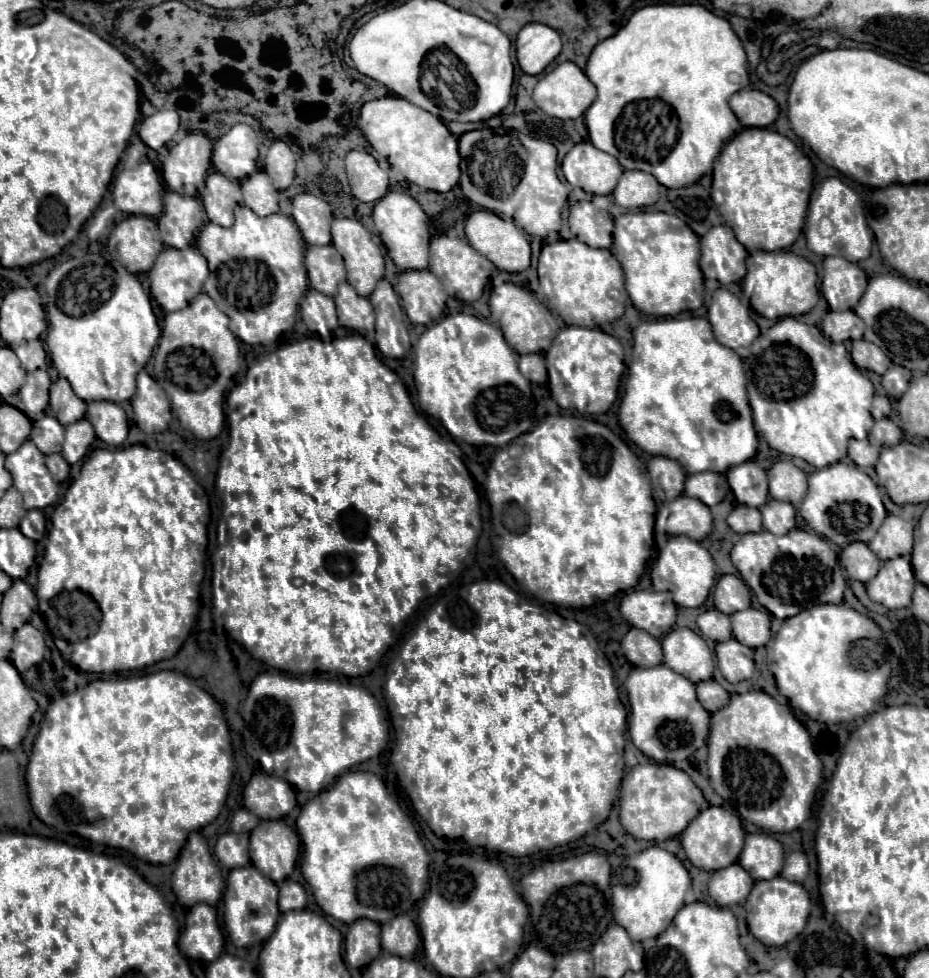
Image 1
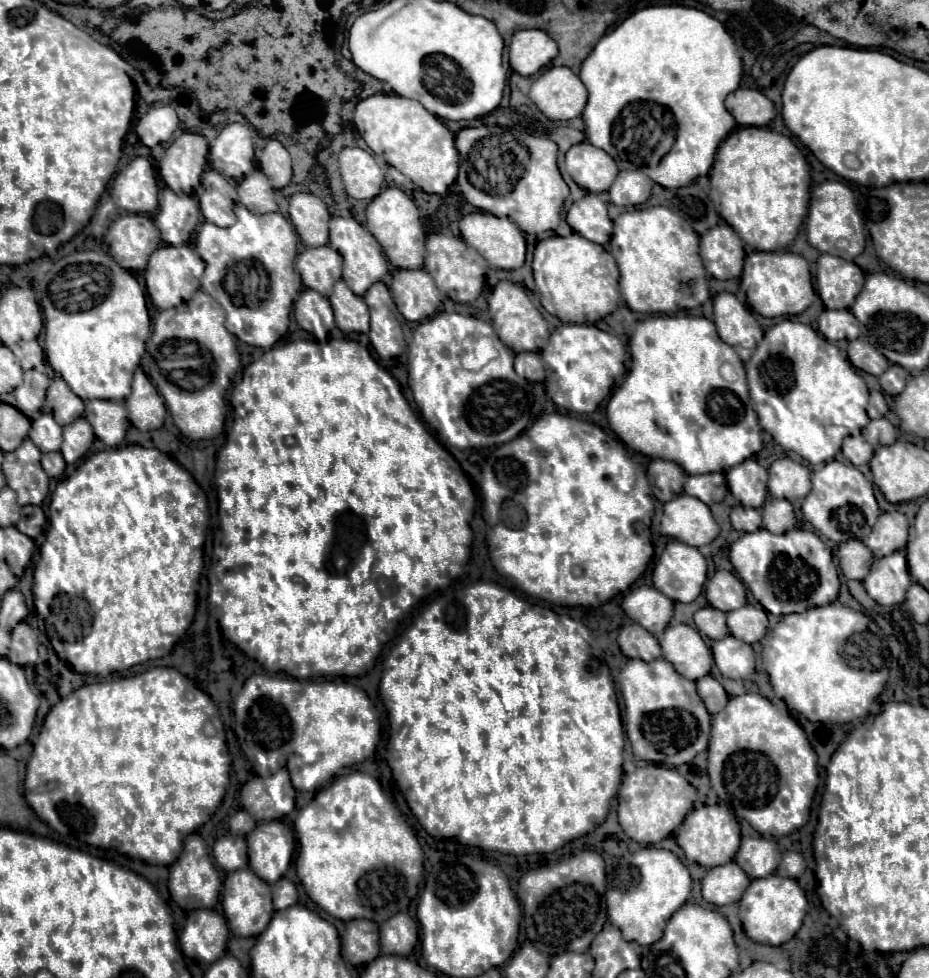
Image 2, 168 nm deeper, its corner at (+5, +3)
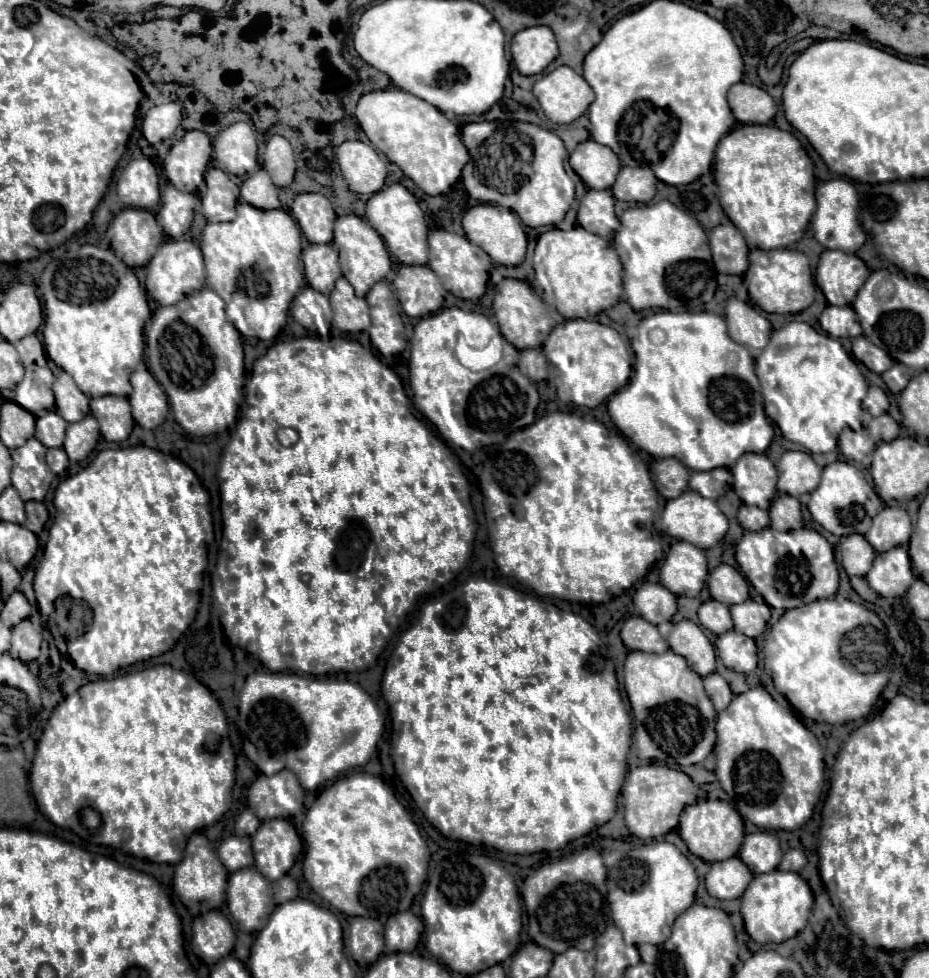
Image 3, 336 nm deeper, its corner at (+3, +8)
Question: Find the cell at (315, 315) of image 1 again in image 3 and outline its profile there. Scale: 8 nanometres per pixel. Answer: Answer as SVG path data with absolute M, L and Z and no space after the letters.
M306 286L298 292L298 296L292 302L292 318L302 324L310 332L318 332L322 338L328 336L330 332L330 320L332 320L332 310L328 296L322 292Z

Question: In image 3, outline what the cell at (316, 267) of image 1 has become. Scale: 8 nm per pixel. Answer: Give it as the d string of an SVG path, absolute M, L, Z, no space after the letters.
M310 244L302 252L302 262L308 284L328 296L334 290L334 282L342 276L338 250L332 244Z

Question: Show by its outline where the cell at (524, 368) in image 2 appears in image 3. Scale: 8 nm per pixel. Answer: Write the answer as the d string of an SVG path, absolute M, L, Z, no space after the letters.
M522 350L520 368L532 382L540 382L548 378L548 360L542 350Z

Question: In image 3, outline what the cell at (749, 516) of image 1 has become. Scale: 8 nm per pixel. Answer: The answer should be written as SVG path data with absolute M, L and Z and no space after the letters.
M742 504L740 510L738 510L738 522L744 530L750 530L750 532L758 532L762 528L768 526L770 518L768 518L768 512L758 508L758 506L746 506Z

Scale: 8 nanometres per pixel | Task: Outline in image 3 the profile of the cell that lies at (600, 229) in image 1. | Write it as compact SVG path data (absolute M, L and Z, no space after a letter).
M588 190L580 200L577 222L592 234L598 234L606 240L614 238L614 232L620 228L620 220L614 214L614 196L610 190Z

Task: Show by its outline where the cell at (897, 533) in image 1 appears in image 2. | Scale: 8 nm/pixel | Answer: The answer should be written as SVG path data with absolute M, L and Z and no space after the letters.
M900 511L882 513L872 527L870 535L864 539L868 549L872 549L874 557L886 557L898 549L904 549L908 541L908 519Z

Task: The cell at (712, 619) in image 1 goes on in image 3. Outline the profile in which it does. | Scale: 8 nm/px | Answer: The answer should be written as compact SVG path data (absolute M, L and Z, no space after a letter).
M708 600L700 606L698 610L698 618L700 618L700 624L714 632L714 634L724 634L728 630L732 630L732 618L730 618L730 608L722 602L716 602L716 600Z

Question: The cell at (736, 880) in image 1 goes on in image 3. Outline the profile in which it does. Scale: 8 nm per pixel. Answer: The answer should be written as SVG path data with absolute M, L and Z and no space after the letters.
M734 856L710 866L710 872L706 874L706 890L710 896L720 900L740 898L752 878L754 876L746 868L746 864L742 864L742 860Z

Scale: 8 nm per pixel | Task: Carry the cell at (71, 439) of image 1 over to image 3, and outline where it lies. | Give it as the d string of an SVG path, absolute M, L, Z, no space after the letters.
M86 416L86 420L68 426L64 450L72 462L82 462L96 448L98 440L100 440L98 422L94 420L94 416Z

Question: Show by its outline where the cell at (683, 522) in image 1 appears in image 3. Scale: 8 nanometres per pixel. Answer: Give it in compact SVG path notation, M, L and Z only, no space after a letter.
M686 490L682 496L668 500L662 512L661 520L660 526L658 526L660 532L672 538L690 542L702 550L716 546L724 538L724 534L728 532L728 518L720 512L716 502L698 496L698 492L694 492L694 490Z

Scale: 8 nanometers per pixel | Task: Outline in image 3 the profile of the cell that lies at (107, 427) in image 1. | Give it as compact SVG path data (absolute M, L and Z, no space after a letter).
M100 396L90 400L92 416L100 424L100 432L108 442L122 442L134 428L130 402L122 396Z

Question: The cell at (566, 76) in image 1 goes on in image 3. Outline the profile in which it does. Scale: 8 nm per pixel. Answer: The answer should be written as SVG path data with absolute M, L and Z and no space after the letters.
M560 66L542 76L534 84L534 96L548 120L556 124L570 124L582 116L594 100L594 92L586 80L570 66Z

